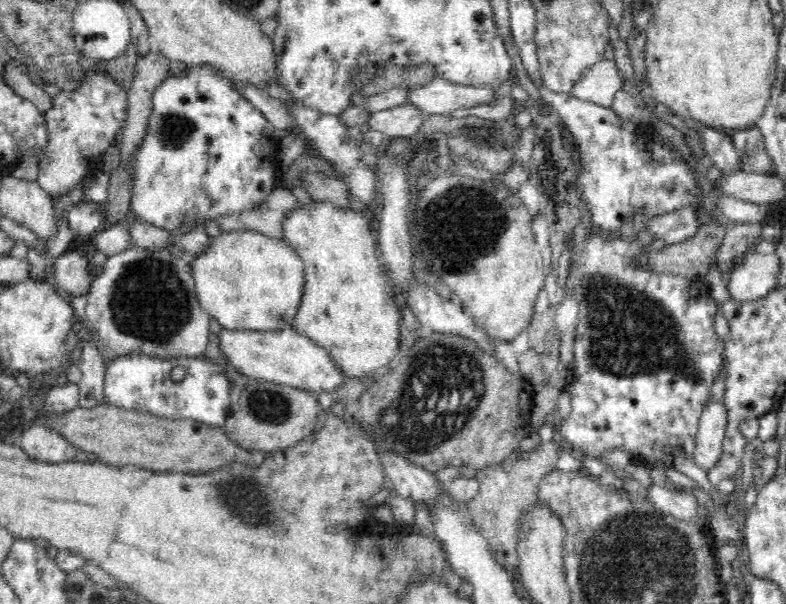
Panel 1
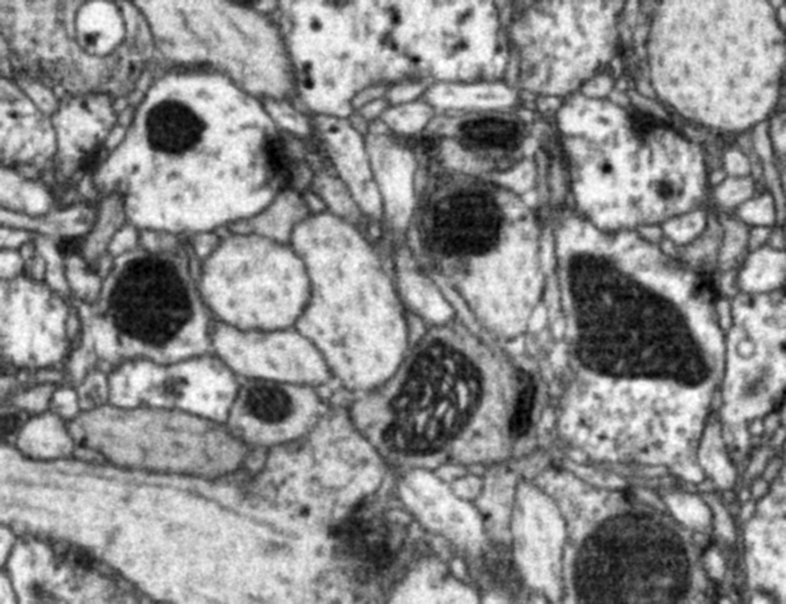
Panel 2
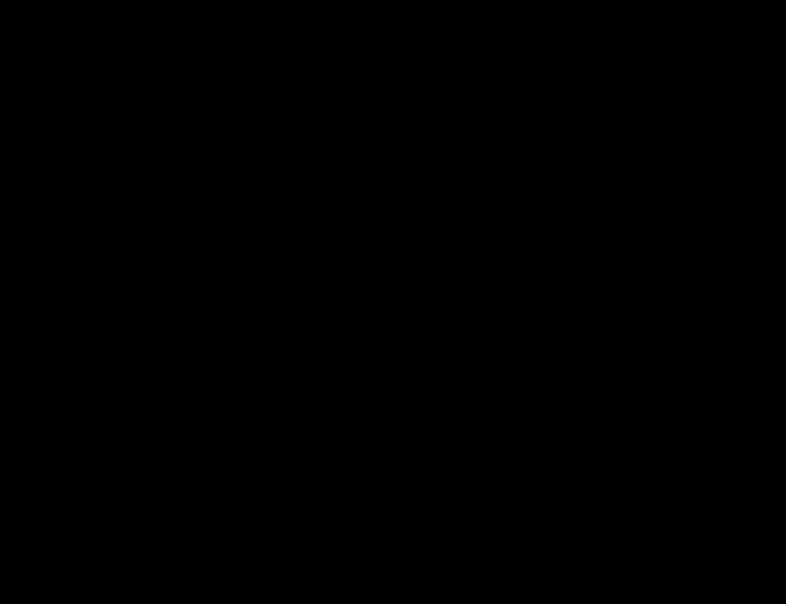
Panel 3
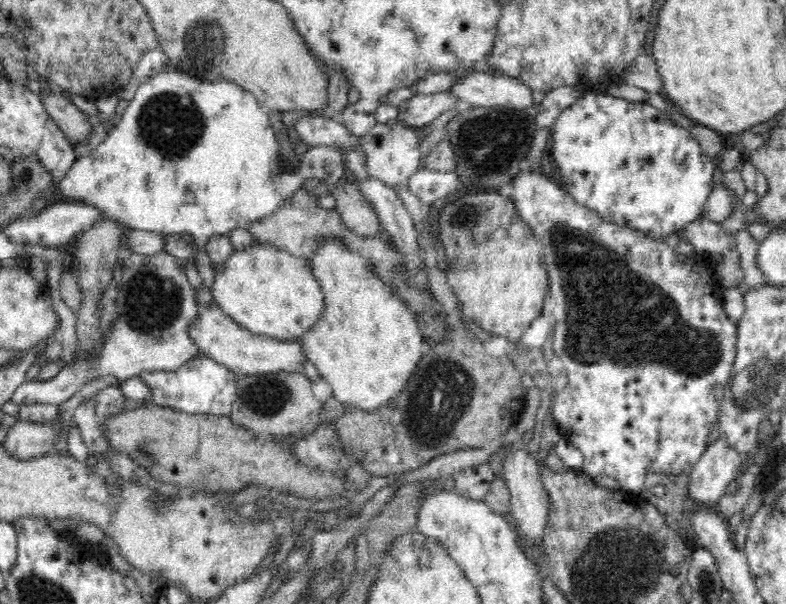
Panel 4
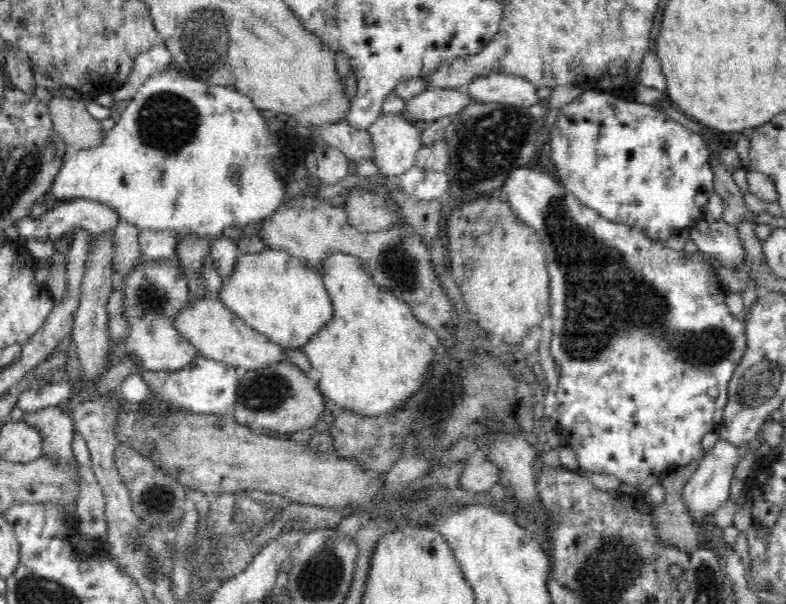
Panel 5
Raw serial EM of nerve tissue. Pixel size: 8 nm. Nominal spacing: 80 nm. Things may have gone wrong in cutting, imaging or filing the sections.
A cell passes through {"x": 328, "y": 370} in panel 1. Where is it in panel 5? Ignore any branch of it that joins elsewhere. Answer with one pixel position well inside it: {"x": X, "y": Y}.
{"x": 217, "y": 333}

